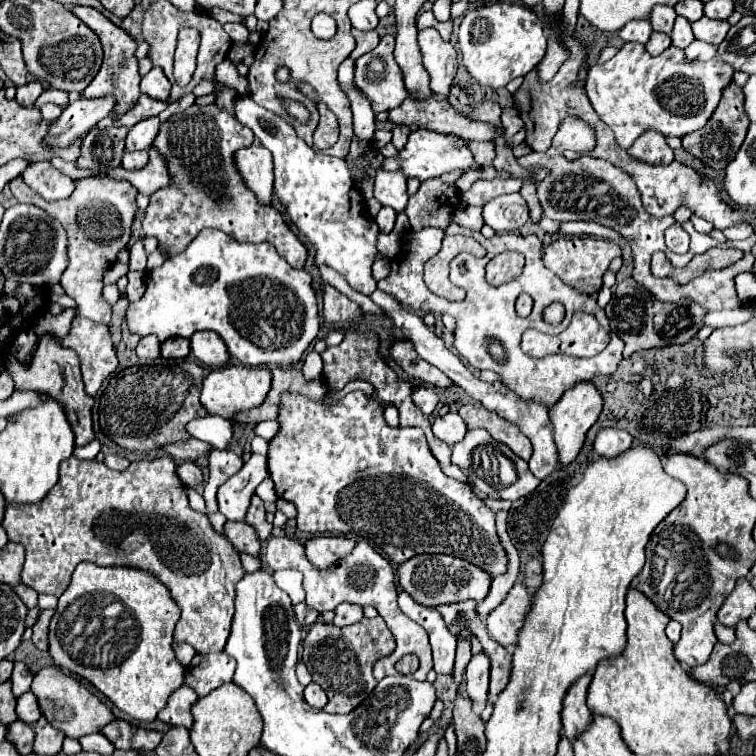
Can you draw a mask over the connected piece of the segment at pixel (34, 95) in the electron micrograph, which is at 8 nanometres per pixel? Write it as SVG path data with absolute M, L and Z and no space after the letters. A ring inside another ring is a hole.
M38 81L34 83L26 83L22 87L18 87L18 93L16 93L16 101L22 105L22 107L32 107L36 103L36 99L40 97L42 93L42 85Z

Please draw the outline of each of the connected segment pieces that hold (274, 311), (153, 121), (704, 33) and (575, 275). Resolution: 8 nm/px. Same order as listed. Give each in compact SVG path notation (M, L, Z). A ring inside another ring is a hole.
M214 229L200 231L186 251L170 257L162 267L146 273L146 291L142 299L132 301L126 309L130 333L140 337L156 335L160 343L170 337L192 337L196 331L216 331L232 357L248 367L290 367L310 349L318 335L318 305L310 287L312 277L304 269L290 267L272 243L238 243L230 235Z
M150 117L146 121L136 123L126 137L126 149L128 151L148 149L152 145L154 137L158 135L158 129L160 129L160 119L158 117Z
M702 17L692 23L694 37L700 41L706 41L706 43L712 43L712 45L720 45L724 41L728 29L730 29L728 21L714 21L708 17Z
M564 237L556 239L542 249L542 261L550 271L554 271L564 283L576 287L580 293L594 295L602 287L602 275L608 269L614 257L620 257L622 251L614 241L594 239L594 237Z

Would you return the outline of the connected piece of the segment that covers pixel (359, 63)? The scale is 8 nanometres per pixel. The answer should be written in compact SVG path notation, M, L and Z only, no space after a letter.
M384 35L380 45L356 59L356 85L370 99L374 113L390 111L410 97L402 71L394 61L394 35Z

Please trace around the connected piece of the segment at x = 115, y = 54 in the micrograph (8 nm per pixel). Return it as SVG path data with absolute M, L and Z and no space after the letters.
M72 7L74 15L78 15L102 41L102 47L104 47L104 63L98 71L98 75L94 77L94 81L84 89L82 97L104 97L108 93L114 93L116 95L116 107L114 107L114 115L122 115L126 113L130 107L134 107L136 99L140 97L140 75L138 75L138 61L134 57L134 51L138 47L138 43L126 33L122 31L120 27L116 27L112 21L108 21L102 13L98 13L96 9L92 7Z

